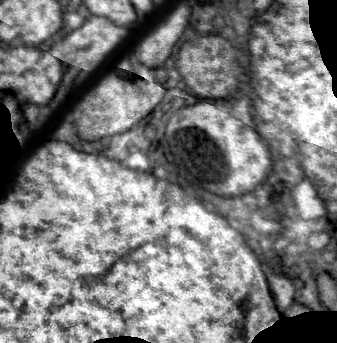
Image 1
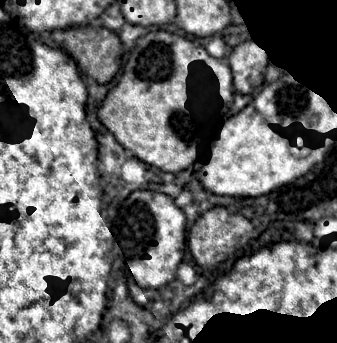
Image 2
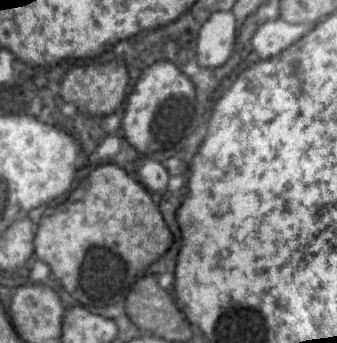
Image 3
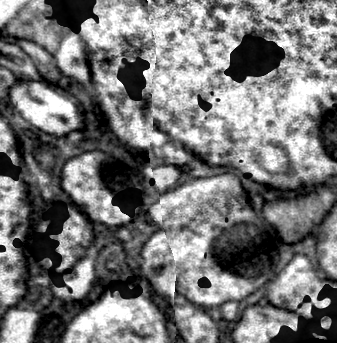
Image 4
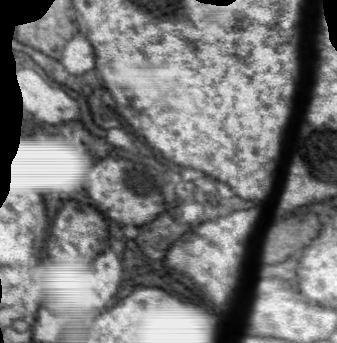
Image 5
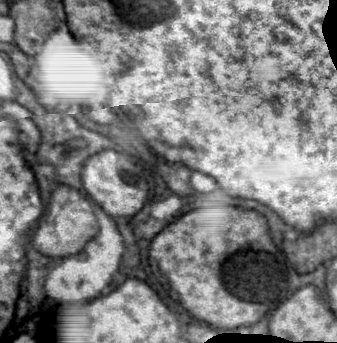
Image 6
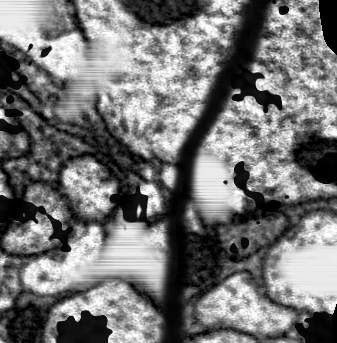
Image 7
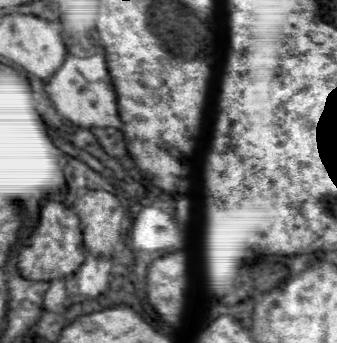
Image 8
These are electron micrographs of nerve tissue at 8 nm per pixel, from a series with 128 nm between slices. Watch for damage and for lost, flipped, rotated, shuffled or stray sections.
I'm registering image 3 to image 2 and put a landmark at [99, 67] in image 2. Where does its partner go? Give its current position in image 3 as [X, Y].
[162, 288]

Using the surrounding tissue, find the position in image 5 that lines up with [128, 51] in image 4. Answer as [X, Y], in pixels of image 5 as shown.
[131, 44]

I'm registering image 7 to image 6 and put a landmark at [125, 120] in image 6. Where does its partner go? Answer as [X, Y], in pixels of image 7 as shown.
[102, 114]

